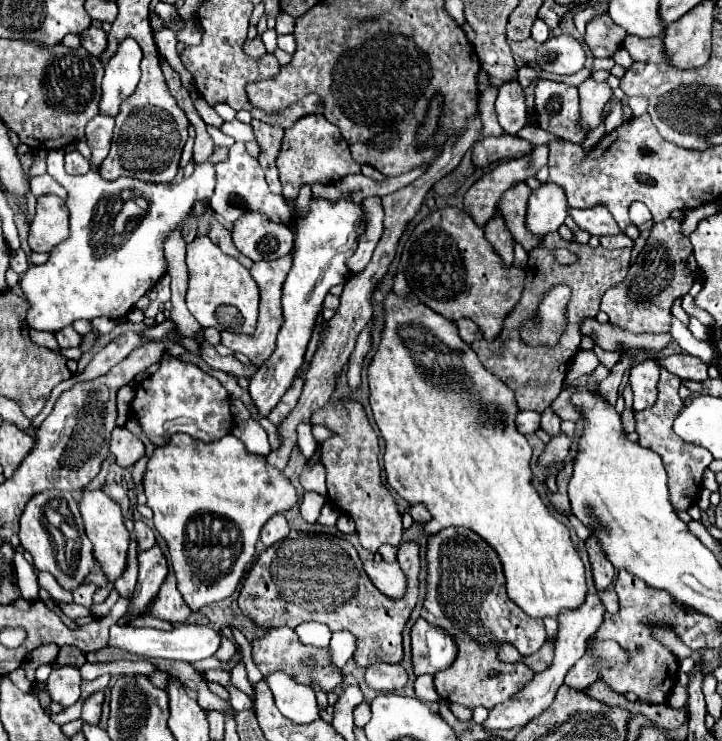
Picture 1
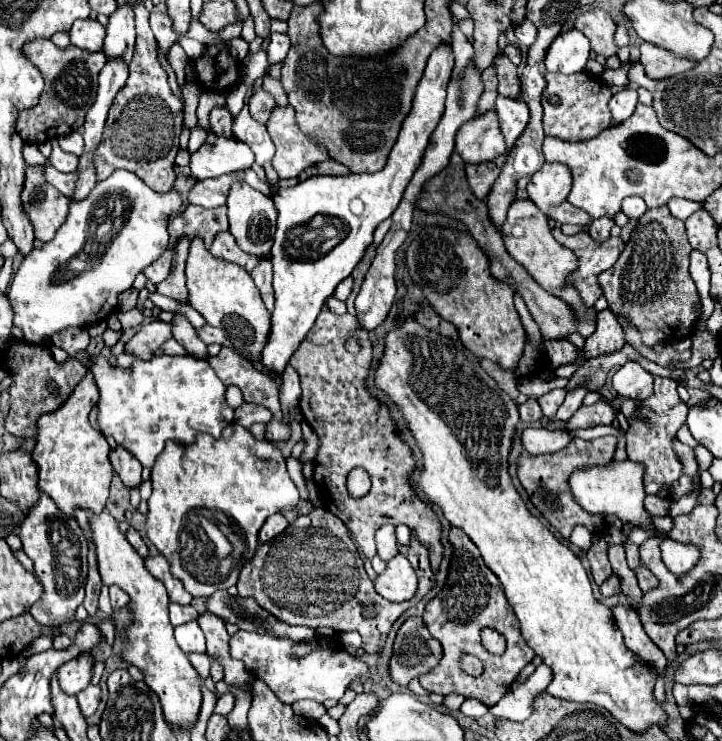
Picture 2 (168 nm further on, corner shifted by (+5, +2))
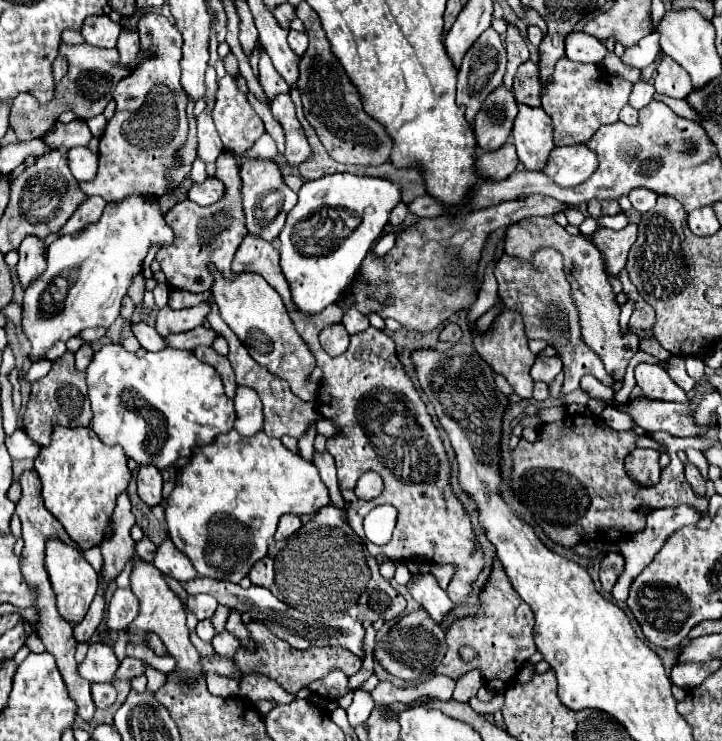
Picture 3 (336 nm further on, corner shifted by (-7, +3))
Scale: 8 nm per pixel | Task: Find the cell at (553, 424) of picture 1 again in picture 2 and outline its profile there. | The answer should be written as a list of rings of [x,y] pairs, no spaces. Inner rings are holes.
[[[552,389],[550,393],[538,397],[538,403],[540,403],[540,407],[542,407],[542,413],[544,413],[546,417],[554,417],[554,413],[556,413],[558,407],[562,405],[564,397],[566,397],[566,389]]]

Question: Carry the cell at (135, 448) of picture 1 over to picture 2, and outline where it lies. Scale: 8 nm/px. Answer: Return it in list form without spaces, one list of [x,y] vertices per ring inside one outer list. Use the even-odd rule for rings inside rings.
[[[120,445],[110,453],[110,461],[114,471],[118,473],[118,477],[122,479],[122,483],[126,487],[138,487],[142,483],[142,465],[124,449],[120,449]]]

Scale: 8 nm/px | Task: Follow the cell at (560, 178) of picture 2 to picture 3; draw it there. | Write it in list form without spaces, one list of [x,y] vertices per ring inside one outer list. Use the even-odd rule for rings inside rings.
[[[574,144],[554,148],[542,172],[548,178],[552,178],[554,184],[560,188],[576,188],[578,184],[586,182],[596,168],[598,168],[596,154],[584,144]]]

